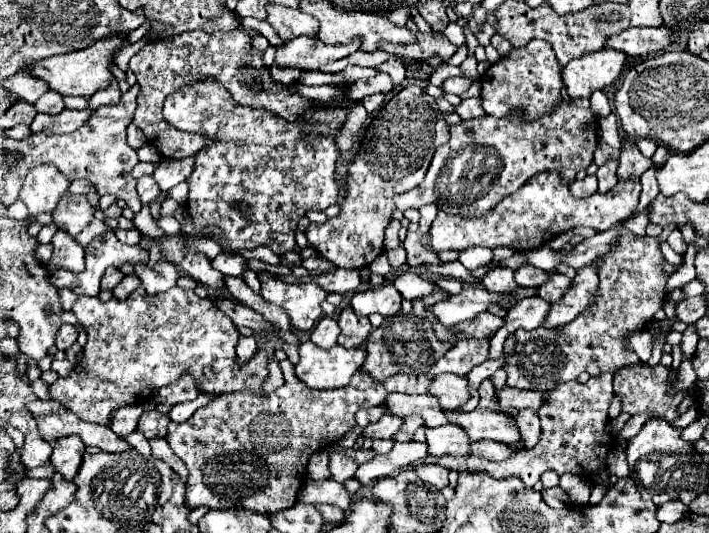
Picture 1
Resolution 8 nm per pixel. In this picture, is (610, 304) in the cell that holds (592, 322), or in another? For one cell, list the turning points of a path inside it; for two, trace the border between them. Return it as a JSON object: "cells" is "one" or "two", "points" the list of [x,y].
{"cells":"one","points":[[599,315]]}

